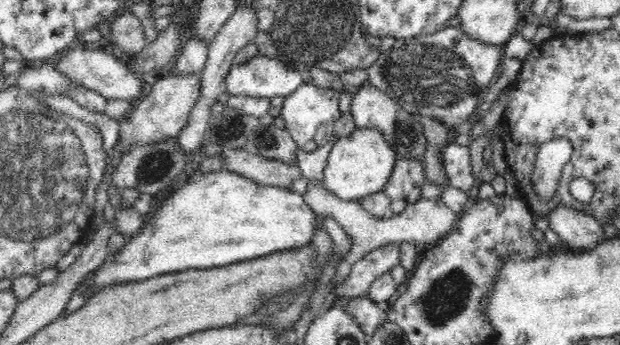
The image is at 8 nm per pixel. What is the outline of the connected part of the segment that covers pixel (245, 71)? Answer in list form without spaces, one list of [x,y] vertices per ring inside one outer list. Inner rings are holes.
[[[258,54],[244,63],[232,65],[226,77],[226,96],[270,99],[289,96],[304,84],[299,71]]]

